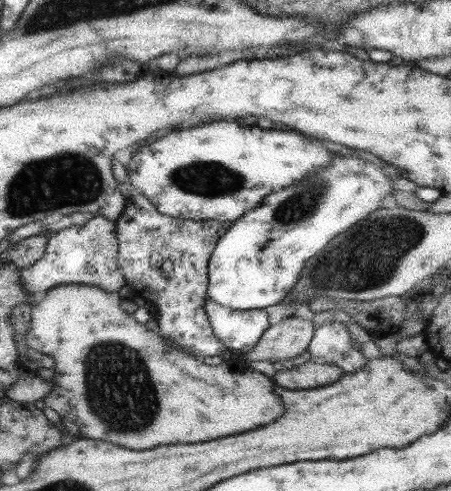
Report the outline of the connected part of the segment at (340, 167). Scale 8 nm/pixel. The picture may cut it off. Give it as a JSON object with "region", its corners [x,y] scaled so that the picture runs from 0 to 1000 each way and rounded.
{"region":[[[743,312],[725,340],[685,352],[685,360],[667,365],[667,373],[659,377],[592,397],[588,413],[539,434],[479,491],[459,534],[457,605],[479,621],[534,635],[588,631],[621,617],[643,597],[650,580],[656,580],[674,532],[716,507],[736,483],[761,475],[778,458],[809,446],[818,434],[845,424],[845,405],[865,393],[871,397],[880,363],[894,360],[863,332],[831,332],[805,320],[787,320],[778,312]]]}

